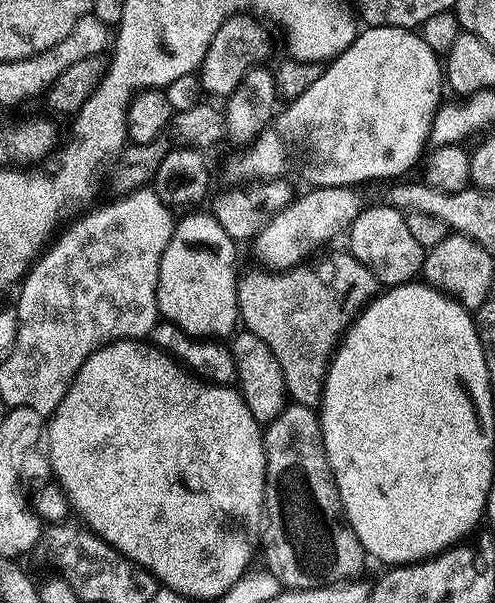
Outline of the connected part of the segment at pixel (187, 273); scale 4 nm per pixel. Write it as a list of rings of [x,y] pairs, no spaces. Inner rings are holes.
[[[187,213],[175,224],[175,232],[165,245],[157,277],[157,305],[166,322],[193,339],[223,341],[234,336],[239,318],[237,301],[236,240],[221,229],[214,214]],[[236,323],[236,327],[235,327]]]

